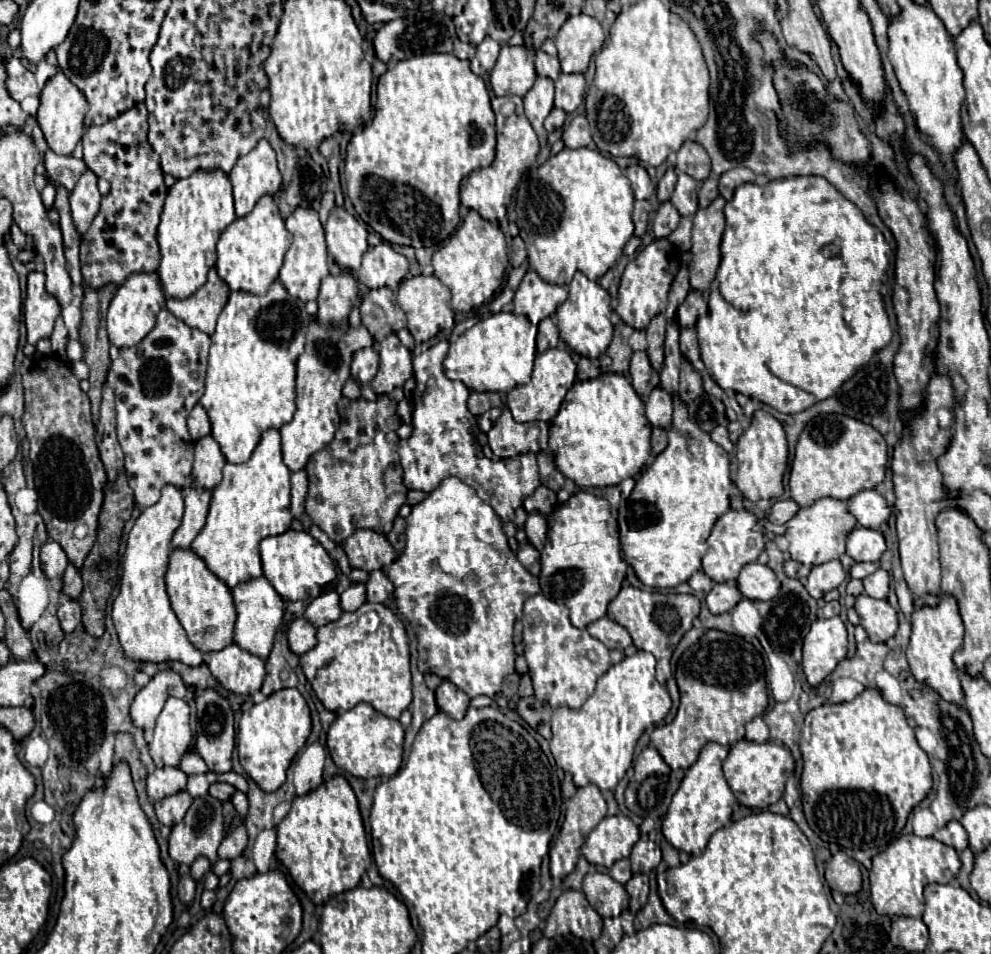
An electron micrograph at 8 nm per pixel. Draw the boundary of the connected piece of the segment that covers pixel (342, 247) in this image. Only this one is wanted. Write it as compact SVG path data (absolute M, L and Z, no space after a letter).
M345 209L329 215L325 225L327 249L339 267L355 273L361 267L361 257L367 251L367 227Z

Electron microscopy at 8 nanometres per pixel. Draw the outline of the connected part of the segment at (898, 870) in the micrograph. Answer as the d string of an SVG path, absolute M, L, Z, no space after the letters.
M903 835L873 859L869 871L871 903L879 915L889 917L921 917L923 889L929 883L949 883L961 869L961 859L953 847L947 847L933 837Z

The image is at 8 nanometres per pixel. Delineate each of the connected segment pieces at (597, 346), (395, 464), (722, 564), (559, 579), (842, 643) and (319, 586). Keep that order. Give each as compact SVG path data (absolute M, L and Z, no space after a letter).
M575 273L571 285L569 285L569 297L561 307L557 309L557 327L561 333L561 339L579 355L597 359L601 353L605 353L607 345L613 337L613 325L611 325L611 297L609 293L595 281L589 281L583 273Z
M379 395L375 401L367 401L365 397L341 397L339 417L341 423L333 441L325 449L317 451L305 467L309 477L309 493L305 501L307 515L337 545L357 529L373 529L387 535L393 529L393 521L407 497L403 467L397 453L399 437L395 429L401 425L397 403L389 395Z
M745 509L741 511L727 511L721 519L717 519L709 539L707 539L707 553L703 555L703 573L709 575L715 583L731 583L737 579L739 571L747 565L757 561L761 551L765 549L763 533L755 531L757 517Z
M579 491L553 511L547 543L541 551L539 581L545 597L569 607L569 619L575 627L585 629L605 615L607 605L621 589L625 571L627 563L621 557L619 529L603 497Z
M839 617L817 619L803 641L803 671L811 687L817 687L847 655L847 629Z
M285 531L275 537L265 537L261 541L261 561L263 575L275 587L275 591L285 601L311 601L323 593L325 585L329 585L337 573L335 563L327 555L327 551L305 531Z

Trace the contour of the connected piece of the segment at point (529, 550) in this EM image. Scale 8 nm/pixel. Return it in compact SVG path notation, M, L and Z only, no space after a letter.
M531 543L523 545L523 547L519 549L517 557L519 557L521 565L523 565L529 573L533 573L533 575L537 575L537 573L539 573L539 551L537 551Z

